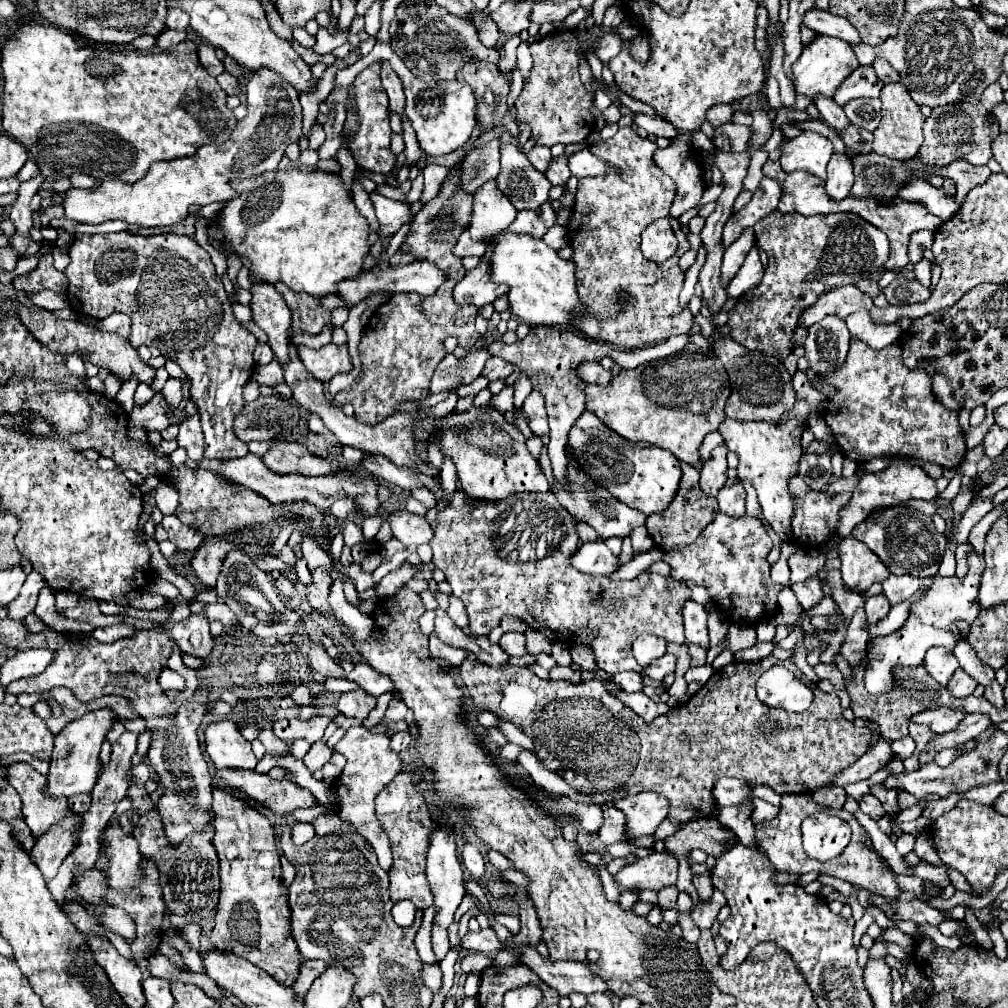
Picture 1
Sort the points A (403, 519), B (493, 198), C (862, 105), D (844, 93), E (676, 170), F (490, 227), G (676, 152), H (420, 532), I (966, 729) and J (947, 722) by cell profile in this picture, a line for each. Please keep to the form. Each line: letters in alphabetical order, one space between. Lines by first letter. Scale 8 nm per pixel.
A H
B F
C
D
E G
I
J

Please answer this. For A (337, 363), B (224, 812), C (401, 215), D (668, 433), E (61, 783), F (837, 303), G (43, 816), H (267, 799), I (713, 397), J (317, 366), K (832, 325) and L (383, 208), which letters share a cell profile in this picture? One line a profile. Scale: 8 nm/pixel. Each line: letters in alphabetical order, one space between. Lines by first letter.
A J
B
C L
D I
E
F
G
H
K

